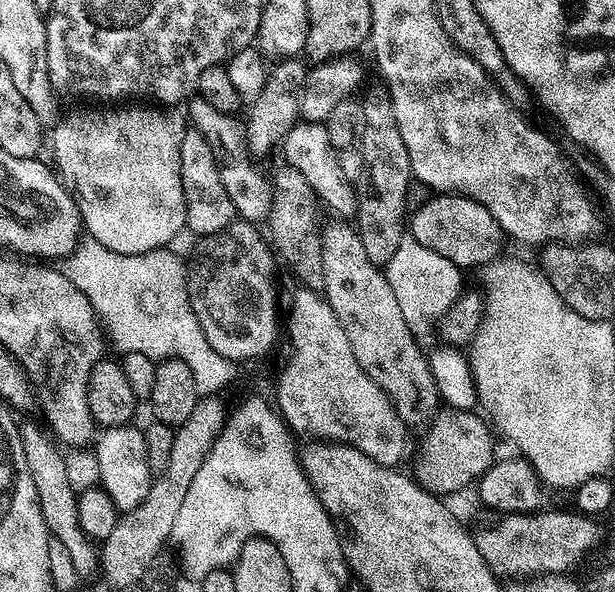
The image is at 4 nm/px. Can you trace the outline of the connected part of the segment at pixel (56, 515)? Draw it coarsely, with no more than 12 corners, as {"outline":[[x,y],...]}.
{"outline":[[20,426],[27,471],[52,540],[77,574],[96,574],[99,549],[79,527],[78,490],[62,446]]}

